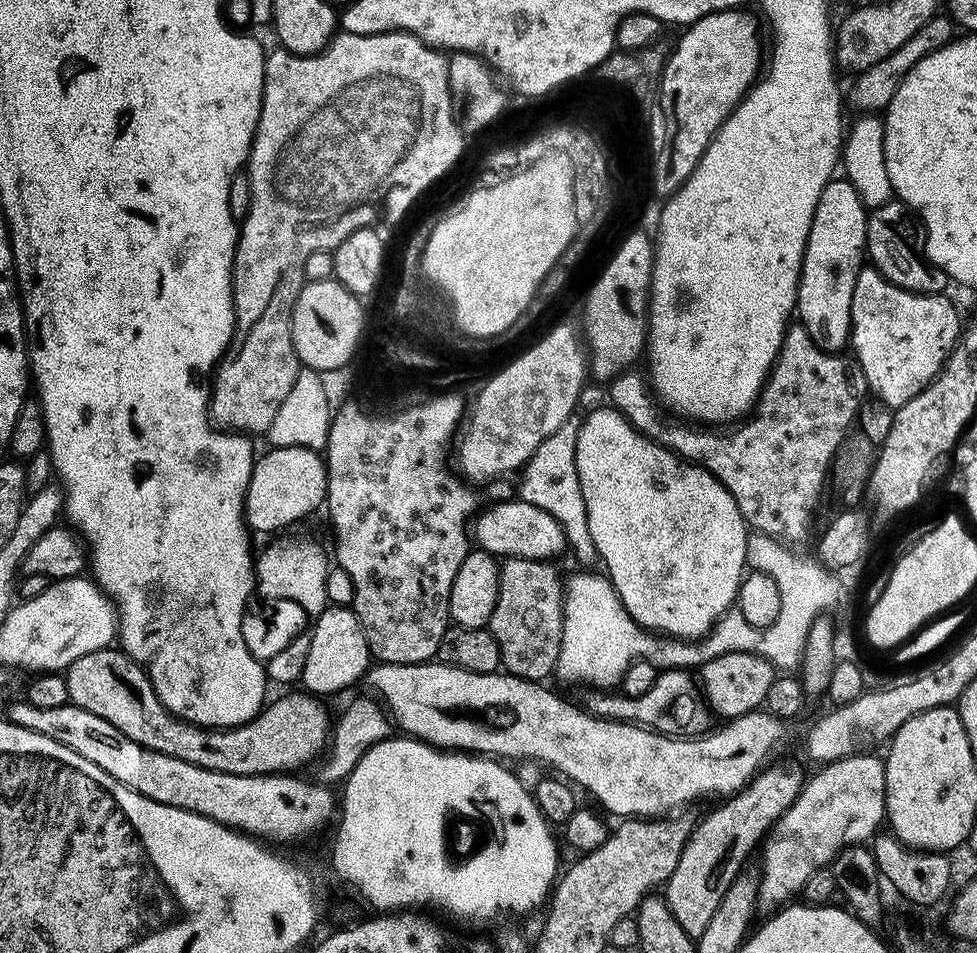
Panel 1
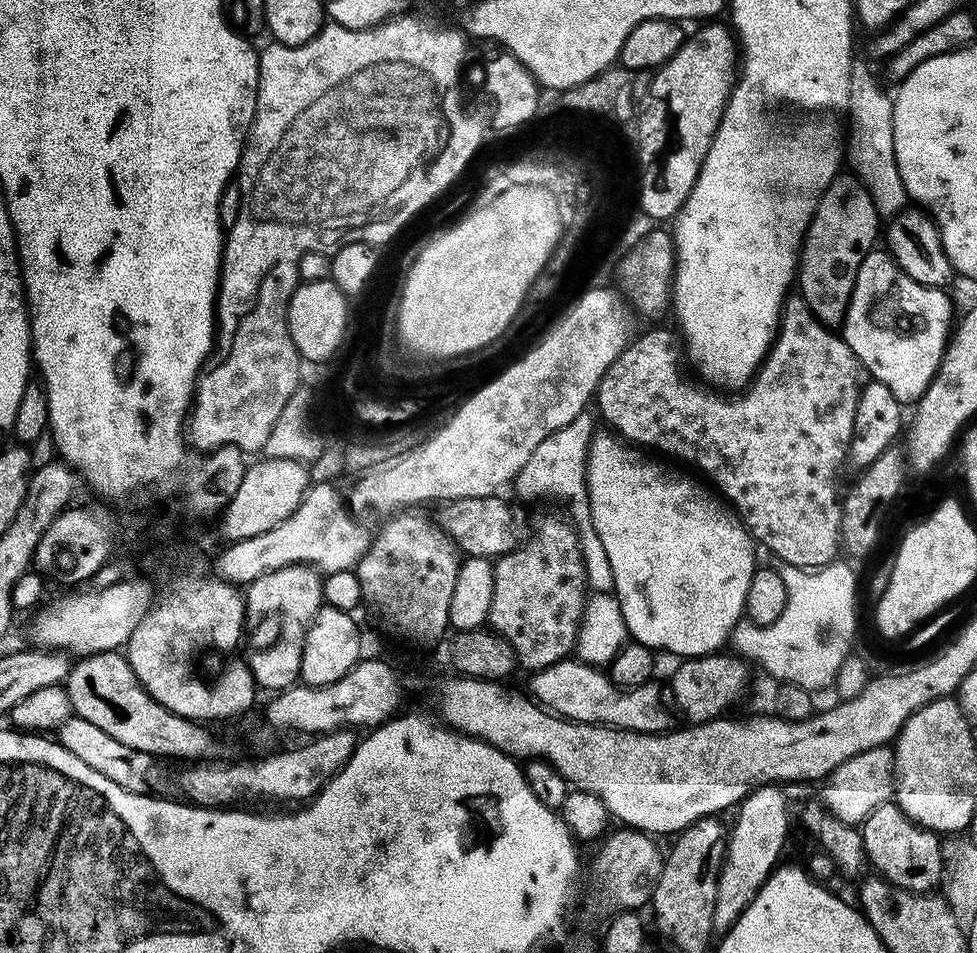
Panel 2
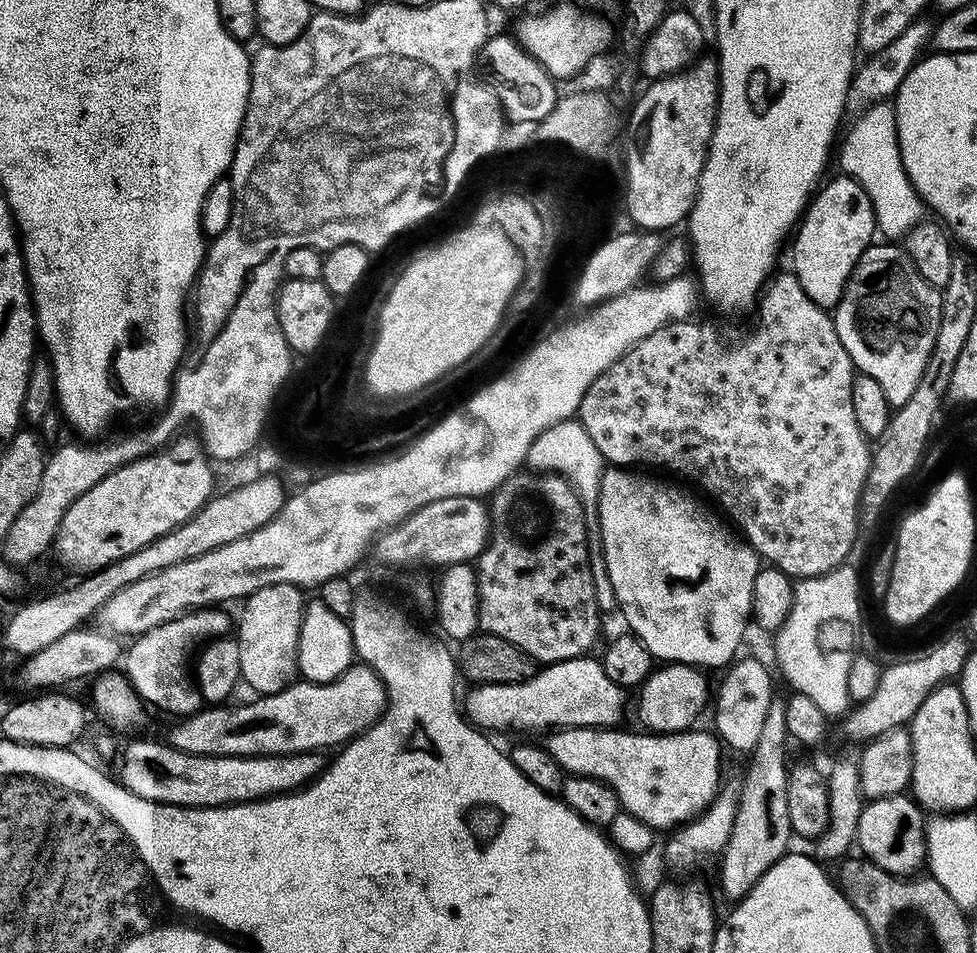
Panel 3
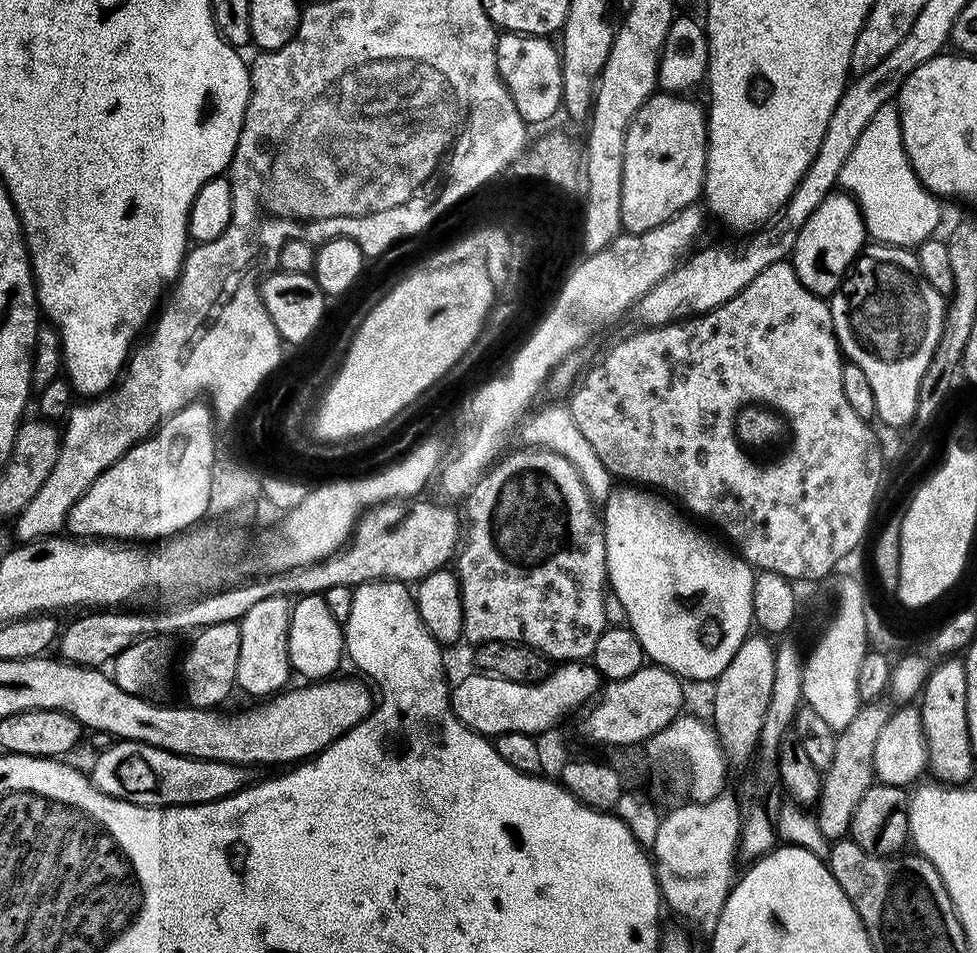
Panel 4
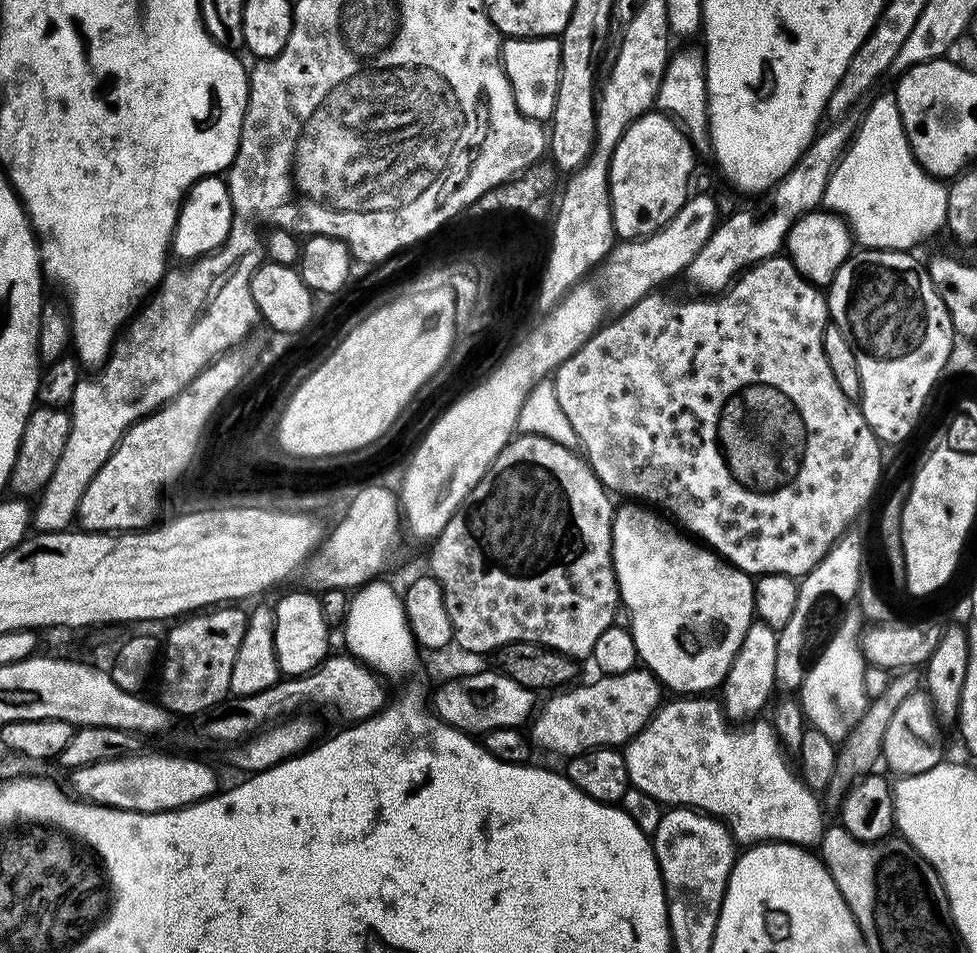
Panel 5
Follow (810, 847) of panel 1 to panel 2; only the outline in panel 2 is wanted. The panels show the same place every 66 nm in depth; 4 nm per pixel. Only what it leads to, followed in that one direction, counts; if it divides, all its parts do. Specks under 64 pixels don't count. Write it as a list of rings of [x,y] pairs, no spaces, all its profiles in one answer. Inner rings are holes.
[[[888,746],[875,748],[874,750],[863,751],[848,759],[842,766],[828,778],[828,785],[822,792],[821,799],[824,801],[825,809],[831,812],[837,820],[849,826],[861,825],[865,819],[880,805],[889,803],[895,793],[895,751]]]

